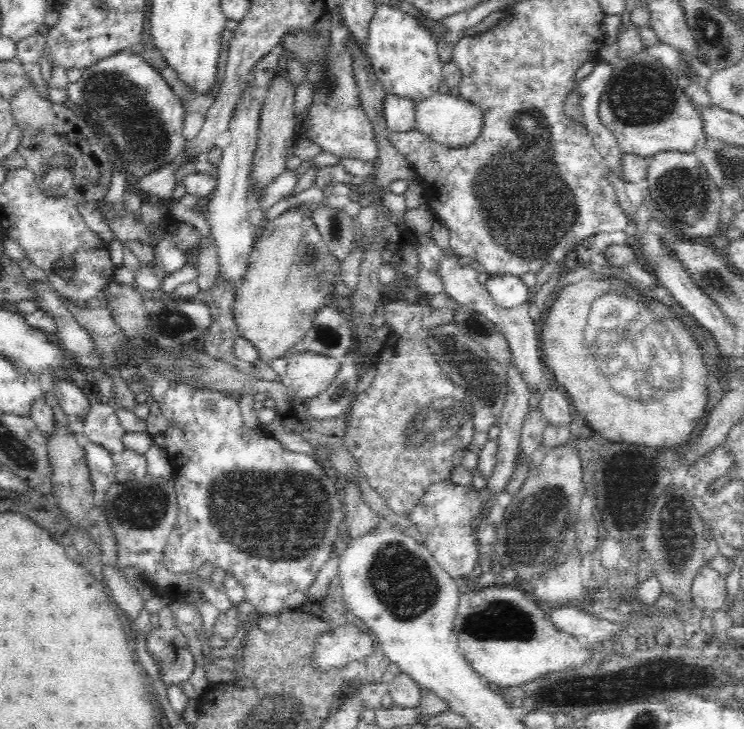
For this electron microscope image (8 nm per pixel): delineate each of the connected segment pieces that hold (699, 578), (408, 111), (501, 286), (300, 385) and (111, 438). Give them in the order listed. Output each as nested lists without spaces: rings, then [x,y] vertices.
[[[704,566],[694,577],[691,593],[695,607],[703,611],[717,611],[725,606],[727,580],[718,571]]]
[[[387,94],[384,100],[384,119],[386,127],[392,132],[408,132],[416,128],[414,119],[415,102]]]
[[[490,275],[485,287],[494,302],[507,309],[524,304],[530,294],[530,288],[514,275]]]
[[[312,352],[290,353],[283,381],[303,399],[312,399],[324,392],[338,374],[340,361]]]
[[[94,403],[81,418],[83,432],[90,441],[106,447],[117,457],[125,449],[122,437],[125,430],[110,403]]]

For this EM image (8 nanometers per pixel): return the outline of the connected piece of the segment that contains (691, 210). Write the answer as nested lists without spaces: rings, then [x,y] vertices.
[[[659,152],[651,158],[646,179],[652,200],[683,236],[696,238],[718,233],[722,197],[719,181],[712,180],[696,152]]]

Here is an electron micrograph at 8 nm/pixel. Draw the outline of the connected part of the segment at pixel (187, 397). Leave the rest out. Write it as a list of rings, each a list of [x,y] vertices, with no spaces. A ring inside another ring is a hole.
[[[182,380],[176,382],[171,381],[162,402],[159,402],[160,410],[164,418],[170,422],[170,427],[161,432],[165,442],[165,449],[170,459],[170,464],[173,468],[172,483],[177,496],[178,518],[174,530],[170,532],[166,547],[163,552],[164,566],[174,574],[186,574],[198,572],[206,562],[212,564],[212,567],[218,567],[222,571],[230,571],[233,578],[238,582],[238,585],[244,589],[245,602],[248,602],[256,611],[256,616],[272,614],[277,616],[280,614],[286,598],[292,592],[307,592],[318,572],[322,570],[324,564],[329,560],[330,554],[334,552],[334,543],[340,532],[340,523],[345,520],[345,510],[341,492],[336,489],[334,481],[326,475],[326,472],[320,465],[318,460],[305,453],[282,450],[282,445],[275,437],[266,438],[260,430],[250,430],[242,420],[239,402],[234,398],[234,395],[228,397],[220,392],[206,389],[194,389]]]

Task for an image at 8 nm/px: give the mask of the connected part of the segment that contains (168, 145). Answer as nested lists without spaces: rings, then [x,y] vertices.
[[[133,52],[115,53],[96,62],[66,89],[80,113],[100,132],[108,134],[126,175],[134,183],[174,162],[185,150],[182,129],[187,113],[181,100],[164,78]]]

